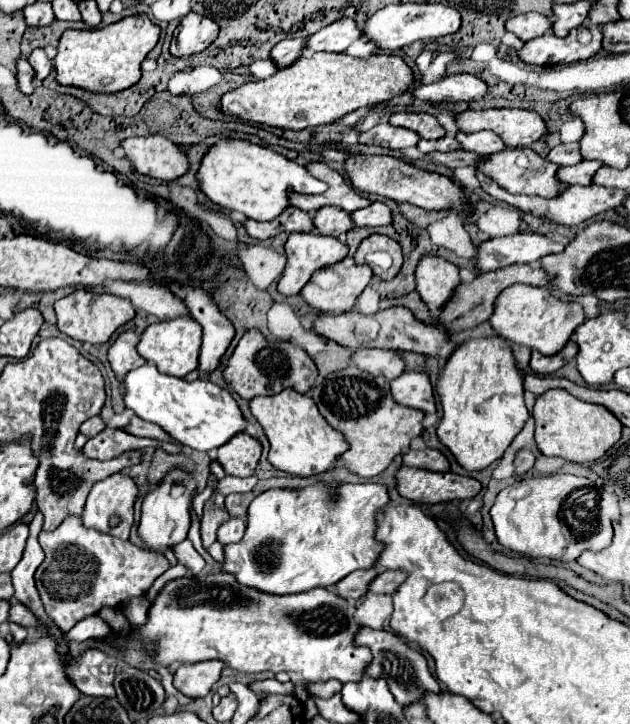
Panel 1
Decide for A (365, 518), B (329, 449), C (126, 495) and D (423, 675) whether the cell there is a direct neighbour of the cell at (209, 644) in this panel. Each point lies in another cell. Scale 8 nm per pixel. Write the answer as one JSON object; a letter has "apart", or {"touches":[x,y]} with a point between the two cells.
{"A":{"touches":[265,592]},"B":"apart","C":"apart","D":{"touches":[366,646]}}

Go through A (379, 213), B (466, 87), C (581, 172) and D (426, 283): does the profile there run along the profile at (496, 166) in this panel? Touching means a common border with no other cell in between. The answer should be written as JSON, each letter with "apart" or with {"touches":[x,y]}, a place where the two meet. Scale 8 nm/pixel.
{"A":"apart","B":"apart","C":{"touches":[559,178]},"D":"apart"}

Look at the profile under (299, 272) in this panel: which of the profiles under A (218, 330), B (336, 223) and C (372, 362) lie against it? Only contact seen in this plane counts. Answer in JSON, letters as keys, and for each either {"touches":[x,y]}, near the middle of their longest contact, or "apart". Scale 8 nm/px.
{"A":"apart","B":{"touches":[327,235]},"C":"apart"}

